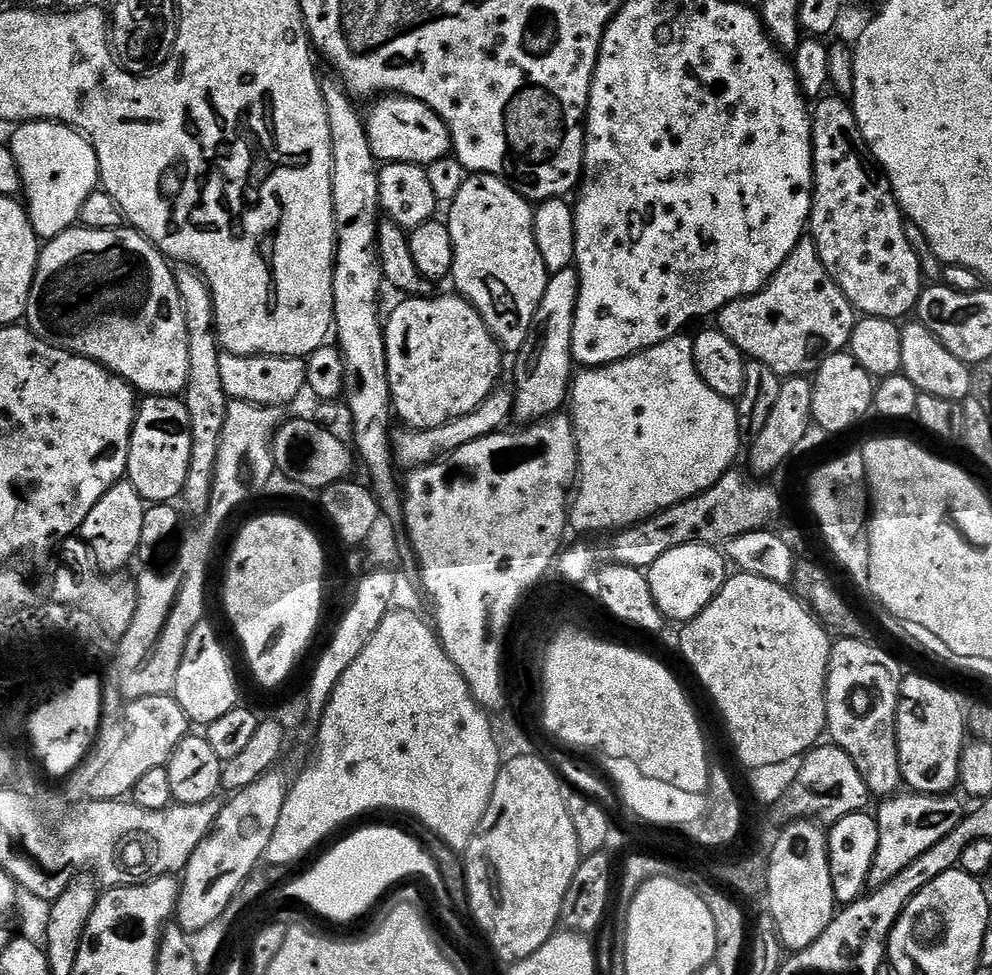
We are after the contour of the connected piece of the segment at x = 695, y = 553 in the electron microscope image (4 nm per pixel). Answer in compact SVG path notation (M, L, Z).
M693 543L676 546L667 551L646 569L646 575L650 594L654 594L654 602L660 613L664 615L665 621L680 620L679 622L687 622L698 614L702 614L702 610L706 610L706 606L710 606L710 602L714 602L714 598L720 593L722 586L729 578L730 564L725 553L719 547L706 543Z

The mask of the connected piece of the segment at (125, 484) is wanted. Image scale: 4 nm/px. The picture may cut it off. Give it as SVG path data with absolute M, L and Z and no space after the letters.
M125 478L110 490L106 490L106 494L102 494L102 498L98 498L94 510L90 510L90 514L86 514L79 535L85 543L93 548L99 567L105 573L123 573L120 571L135 558L136 551L141 551L140 539L142 538L142 520L145 507L146 501L141 498L131 482Z

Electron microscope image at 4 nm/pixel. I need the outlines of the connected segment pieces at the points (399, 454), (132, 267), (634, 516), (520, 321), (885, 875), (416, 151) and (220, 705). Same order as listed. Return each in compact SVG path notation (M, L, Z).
M497 387L491 396L486 397L481 404L470 414L454 418L437 428L418 428L415 430L400 430L394 436L394 460L400 468L411 470L421 468L427 464L437 463L458 451L462 446L474 442L478 438L486 438L494 432L499 432L505 427L513 415L514 392L511 387Z
M131 226L114 230L67 228L40 249L40 261L30 290L27 327L49 344L85 356L110 369L137 393L180 396L190 378L190 342L182 298L178 294L173 265L141 232Z
M691 335L671 336L666 342L648 348L645 352L639 352L636 356L619 360L613 364L602 364L598 368L584 368L581 373L581 376L579 373L572 380L570 387L570 407L572 406L570 415L576 431L576 449L580 455L578 487L575 489L574 499L571 501L568 513L568 523L573 533L575 531L604 532L607 528L612 528L611 530L630 528L632 525L639 524L640 521L662 512L665 508L673 507L684 500L694 499L695 496L715 484L720 476L723 476L736 464L736 455L739 454L740 447L742 447L736 404L722 398L722 394L714 394L714 390L710 390L710 386L706 386L706 382L702 382L702 378L694 366L694 346Z
M483 174L469 175L446 208L450 242L454 242L451 283L456 283L455 291L476 307L501 349L508 354L518 353L527 342L550 277L542 254L538 254L538 242L534 242L533 211L533 205L507 180Z
M905 791L905 796L894 794L883 801L874 815L878 822L878 854L874 858L874 866L870 877L871 883L881 886L897 876L916 858L922 858L926 850L938 846L942 838L946 838L959 826L966 815L965 801L955 800L955 795L926 796L923 792Z
M395 94L385 95L373 104L376 105L372 113L367 113L366 125L370 150L377 161L427 166L452 152L452 136L446 122L430 106Z
M204 618L200 624L194 626L193 632L185 646L181 666L178 668L176 689L174 695L176 700L186 710L189 721L193 725L201 724L207 726L230 714L238 707L240 700L240 684L236 681L236 672L232 669L232 660L216 633L216 628Z

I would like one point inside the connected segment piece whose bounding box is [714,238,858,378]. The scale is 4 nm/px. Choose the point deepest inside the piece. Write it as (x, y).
(799, 318)

